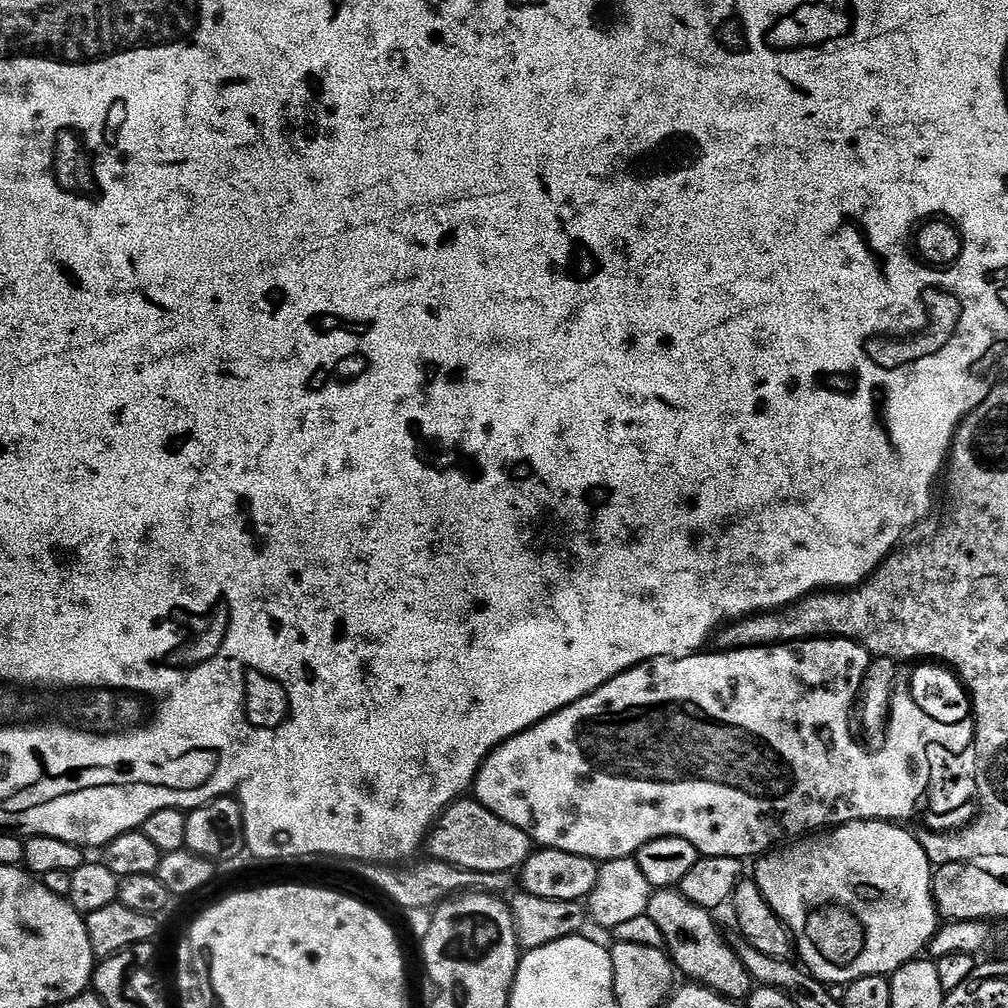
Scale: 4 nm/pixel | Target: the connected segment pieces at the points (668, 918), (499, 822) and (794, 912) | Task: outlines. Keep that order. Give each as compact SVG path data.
M656 890L653 891L649 900L649 908L646 913L650 918L654 918L654 922L658 922L658 928L664 932L664 939L667 947L670 949L672 963L676 965L681 973L688 975L689 981L697 984L704 984L708 988L712 988L715 992L720 992L730 1000L737 1002L747 1001L748 997L754 991L754 981L748 973L747 966L740 961L740 957L736 955L736 949L731 943L724 941L724 936L720 933L720 928L716 925L716 920L711 911L707 908L695 904L693 900L684 896L679 890Z
M462 798L444 813L440 823L431 833L430 848L431 844L431 859L441 860L458 868L464 868L466 871L476 872L511 872L524 865L534 853L534 841L525 832L518 830L518 826L498 818L498 814L482 806L475 798Z
M859 820L858 822L833 827L823 834L816 834L811 838L801 839L791 846L781 847L779 850L773 851L771 854L755 861L757 876L755 876L755 879L762 882L764 897L767 898L768 904L779 913L789 929L799 939L800 936L804 939L801 944L799 941L798 948L799 951L800 948L804 951L805 958L811 962L806 966L807 971L811 972L817 980L821 980L822 983L829 986L837 986L836 984L847 986L853 984L856 980L870 978L871 976L891 977L892 973L898 971L899 968L905 968L913 960L921 959L923 952L920 951L923 948L925 951L931 945L932 939L935 938L938 931L938 923L936 924L936 920L938 921L938 909L936 898L933 895L934 865L927 856L921 837L919 835L916 837L914 833L907 832L904 828L907 827L886 820Z

